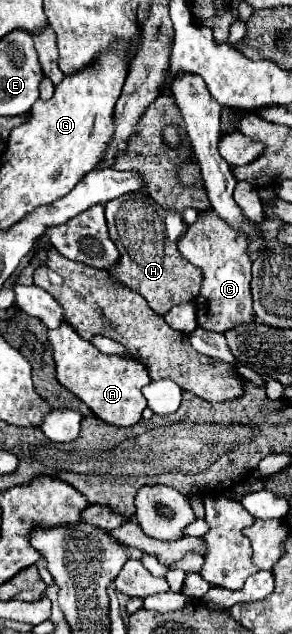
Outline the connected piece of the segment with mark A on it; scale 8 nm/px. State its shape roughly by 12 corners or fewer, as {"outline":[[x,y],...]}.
{"outline":[[68,324],[48,330],[58,382],[100,420],[134,426],[150,376]]}

